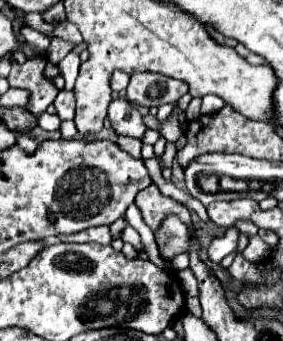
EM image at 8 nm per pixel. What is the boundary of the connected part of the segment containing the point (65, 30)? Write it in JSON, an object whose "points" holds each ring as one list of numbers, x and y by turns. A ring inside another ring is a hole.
{"points":[[68,20,60,22,52,34,54,34,54,36,58,36,58,38,62,38,62,40,74,42,74,44,80,44,80,42,82,42,82,36,80,36,78,28,76,28,72,22,68,22]]}

